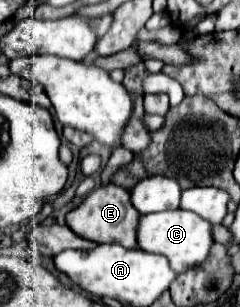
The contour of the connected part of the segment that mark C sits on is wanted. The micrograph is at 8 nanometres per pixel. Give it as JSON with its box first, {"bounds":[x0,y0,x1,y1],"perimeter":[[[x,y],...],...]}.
{"bounds":[136,208,212,274],"perimeter":[[[182,208],[156,212],[156,214],[144,214],[138,220],[136,242],[138,242],[140,250],[166,256],[170,262],[170,268],[176,274],[182,274],[188,268],[192,268],[208,258],[208,252],[212,246],[212,226],[206,220],[202,220],[200,216],[196,216],[188,210],[182,210]]]}

